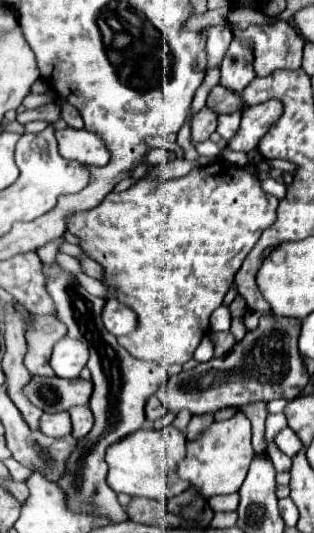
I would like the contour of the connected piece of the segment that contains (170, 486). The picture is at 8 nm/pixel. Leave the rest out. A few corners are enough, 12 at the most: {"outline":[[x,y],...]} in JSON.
{"outline":[[138,429],[108,447],[108,485],[168,501],[186,435]]}

